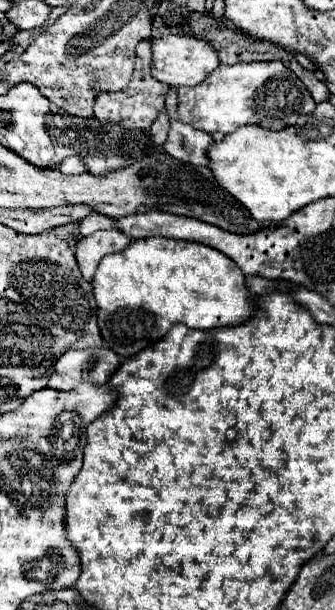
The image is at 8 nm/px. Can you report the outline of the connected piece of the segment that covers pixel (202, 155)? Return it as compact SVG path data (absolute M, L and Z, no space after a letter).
M169 88L167 98L165 98L165 106L171 116L169 138L163 146L165 152L183 160L183 162L195 164L195 166L207 166L209 164L207 148L215 142L211 138L211 134L195 130L193 126L177 120L177 90L175 88Z

